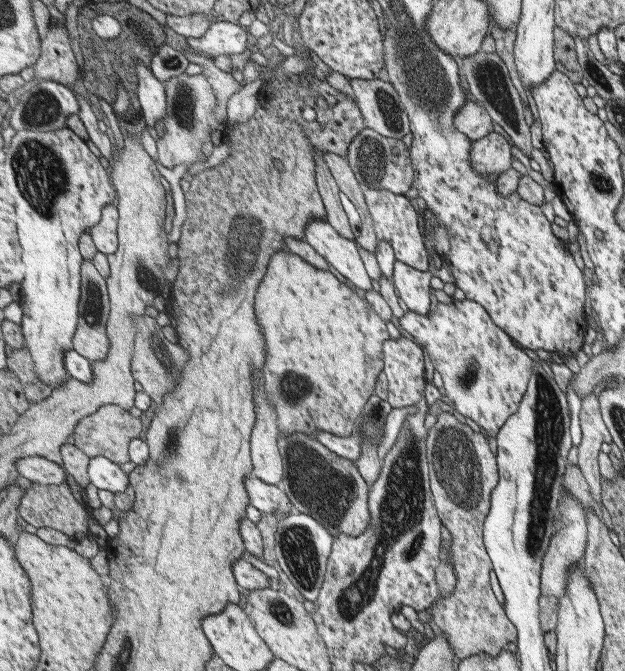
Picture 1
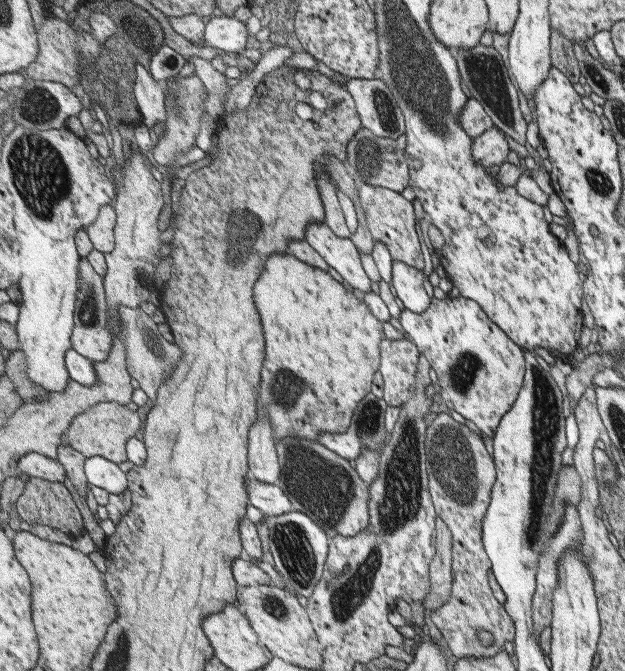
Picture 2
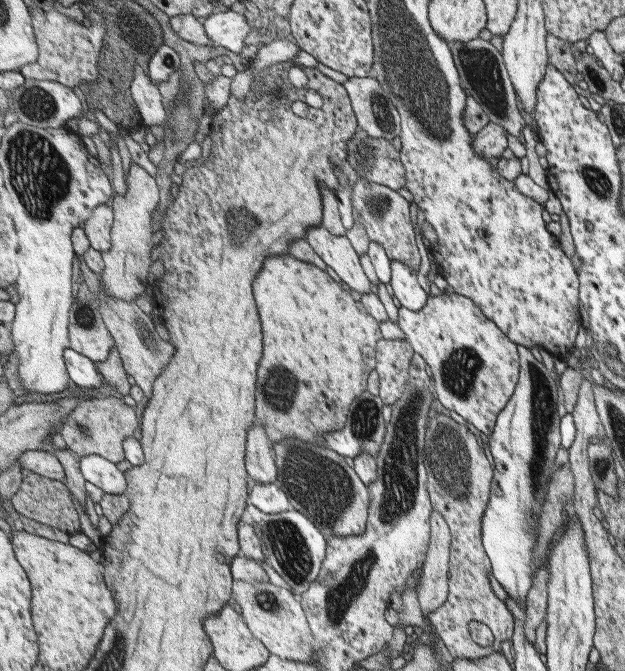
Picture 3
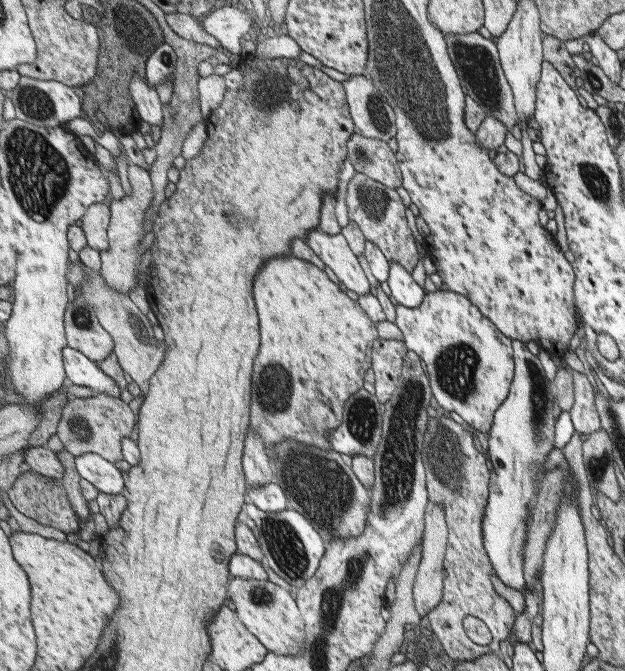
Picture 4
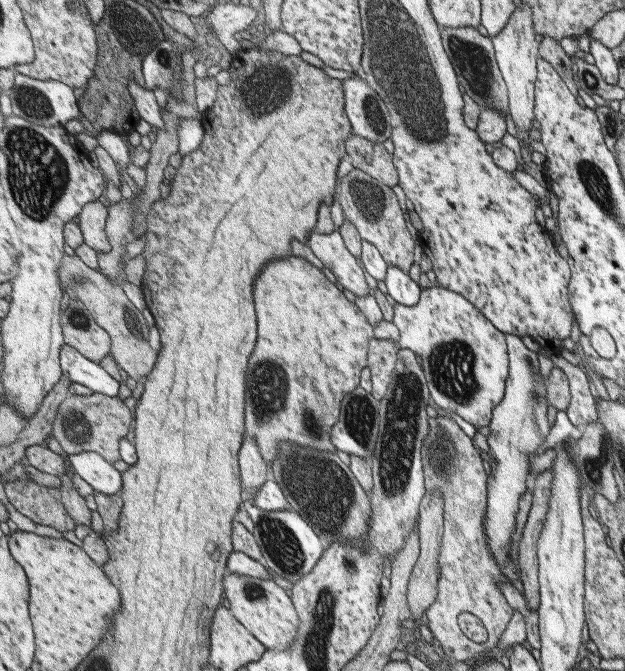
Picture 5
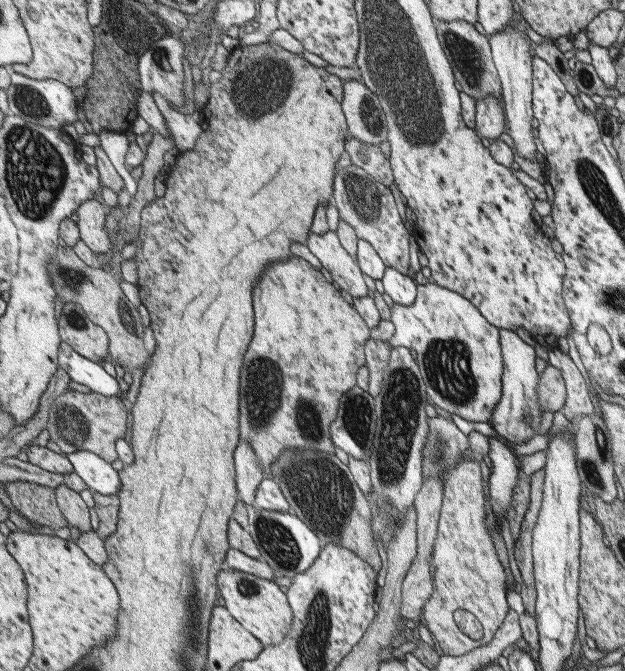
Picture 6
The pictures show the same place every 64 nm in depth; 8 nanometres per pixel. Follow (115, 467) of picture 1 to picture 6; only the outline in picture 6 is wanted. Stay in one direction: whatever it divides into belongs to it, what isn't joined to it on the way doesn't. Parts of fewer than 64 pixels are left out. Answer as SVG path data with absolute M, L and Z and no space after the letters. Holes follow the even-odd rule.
M89 451L69 453L74 472L83 479L94 492L104 495L118 495L122 489L120 472L115 470L102 456Z

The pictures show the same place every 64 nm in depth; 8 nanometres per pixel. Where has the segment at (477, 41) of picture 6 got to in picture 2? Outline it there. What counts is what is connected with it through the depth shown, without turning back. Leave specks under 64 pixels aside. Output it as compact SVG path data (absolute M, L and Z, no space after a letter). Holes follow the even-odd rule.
M480 43L469 49L451 48L451 51L467 94L483 107L493 126L501 130L507 139L511 139L519 145L527 146L525 144L527 124L519 112L517 92L507 75L507 69L505 69L505 64L503 64L499 53L492 46L484 46Z

